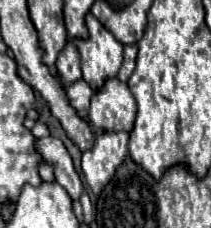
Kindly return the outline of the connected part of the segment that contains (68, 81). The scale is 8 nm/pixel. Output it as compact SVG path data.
M67 42L65 50L59 54L59 60L57 60L57 70L63 78L63 84L65 86L71 86L75 82L81 80L81 66L79 66L79 56L77 56L77 50L73 48L73 44Z

